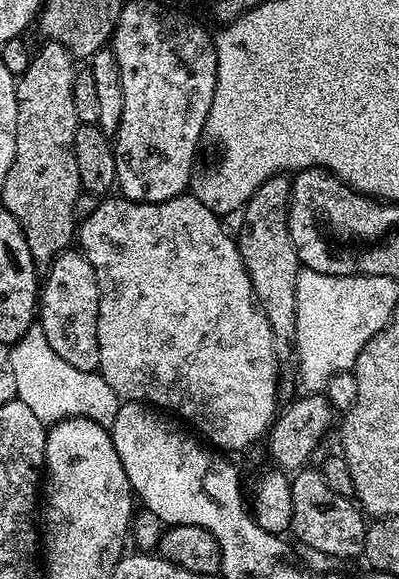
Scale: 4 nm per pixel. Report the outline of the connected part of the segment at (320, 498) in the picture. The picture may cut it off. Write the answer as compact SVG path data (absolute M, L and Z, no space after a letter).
M304 468L291 478L293 488L293 520L291 521L290 533L296 534L305 545L319 554L328 554L331 558L359 558L365 548L365 536L367 535L368 523L365 515L358 505L351 498L341 496L333 492L326 483L322 469Z

